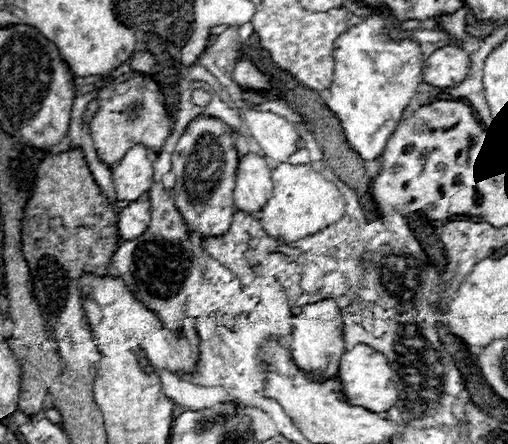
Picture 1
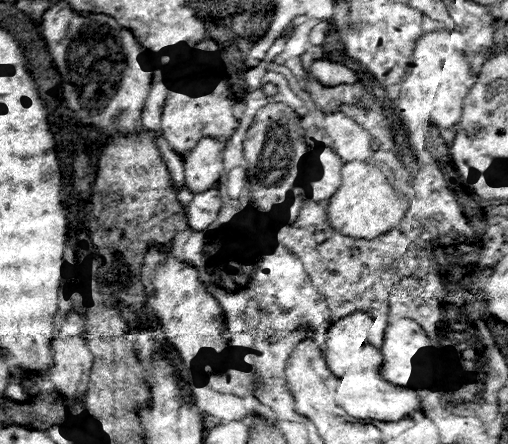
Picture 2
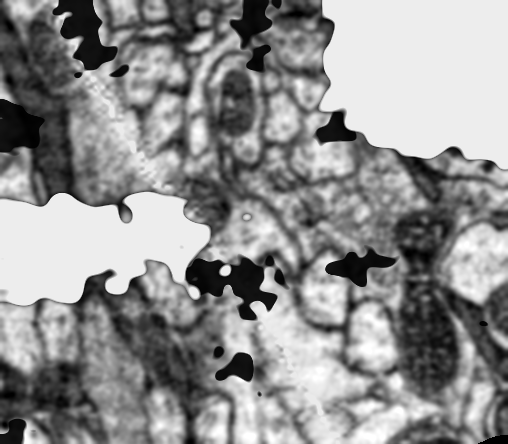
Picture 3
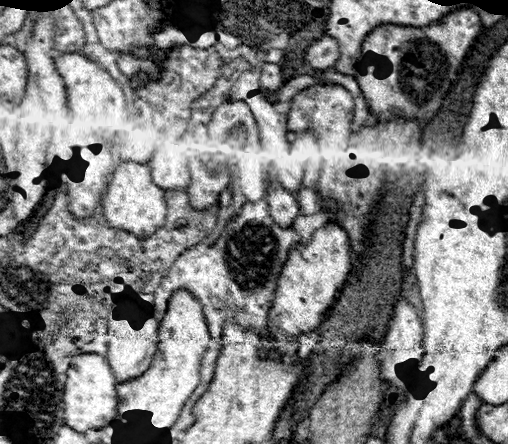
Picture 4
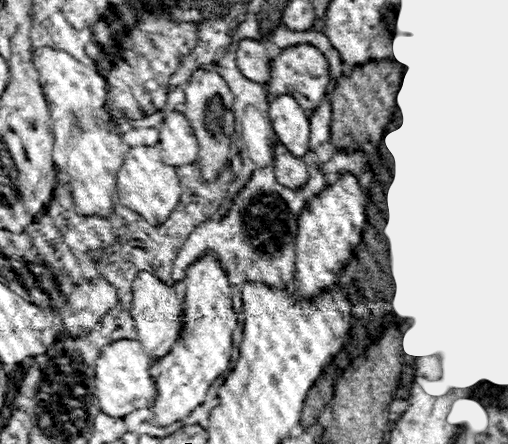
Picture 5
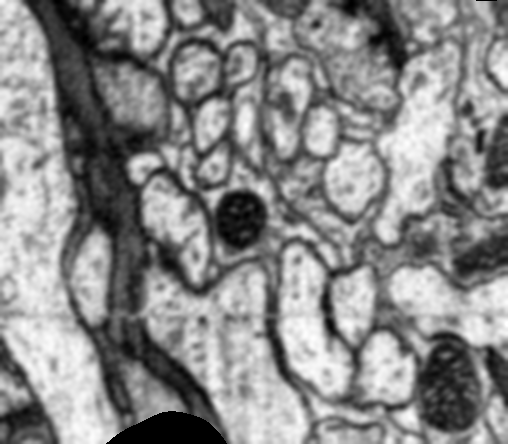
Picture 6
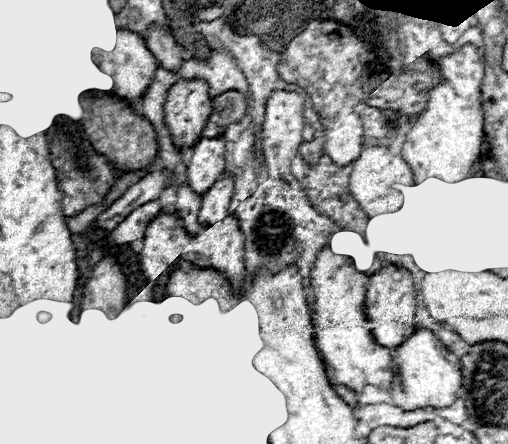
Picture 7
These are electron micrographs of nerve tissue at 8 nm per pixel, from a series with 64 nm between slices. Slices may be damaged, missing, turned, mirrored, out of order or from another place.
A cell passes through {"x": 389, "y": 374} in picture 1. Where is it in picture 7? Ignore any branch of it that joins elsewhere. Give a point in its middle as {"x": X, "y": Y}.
{"x": 427, "y": 376}

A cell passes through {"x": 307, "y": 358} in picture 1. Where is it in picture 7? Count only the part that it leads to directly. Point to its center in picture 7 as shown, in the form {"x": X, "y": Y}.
{"x": 390, "y": 303}

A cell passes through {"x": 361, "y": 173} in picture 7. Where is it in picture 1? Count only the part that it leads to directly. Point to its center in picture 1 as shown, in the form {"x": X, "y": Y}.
{"x": 303, "y": 204}

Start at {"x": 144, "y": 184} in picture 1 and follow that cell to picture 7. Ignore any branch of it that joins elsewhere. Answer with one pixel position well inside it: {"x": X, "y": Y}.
{"x": 208, "y": 162}

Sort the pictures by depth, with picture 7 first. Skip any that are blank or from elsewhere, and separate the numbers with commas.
7, 6, 5, 4, 3, 2, 1

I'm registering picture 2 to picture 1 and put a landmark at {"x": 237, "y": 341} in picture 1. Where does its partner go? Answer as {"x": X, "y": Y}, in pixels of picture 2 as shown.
{"x": 273, "y": 354}

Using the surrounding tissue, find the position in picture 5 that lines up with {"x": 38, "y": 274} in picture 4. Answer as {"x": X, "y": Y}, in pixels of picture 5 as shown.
{"x": 56, "y": 268}

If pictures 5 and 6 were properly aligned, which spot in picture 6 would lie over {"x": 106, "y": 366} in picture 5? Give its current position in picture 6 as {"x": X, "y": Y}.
{"x": 407, "y": 358}

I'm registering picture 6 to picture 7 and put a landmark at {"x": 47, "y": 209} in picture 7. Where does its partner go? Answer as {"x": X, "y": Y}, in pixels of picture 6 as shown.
{"x": 49, "y": 147}

